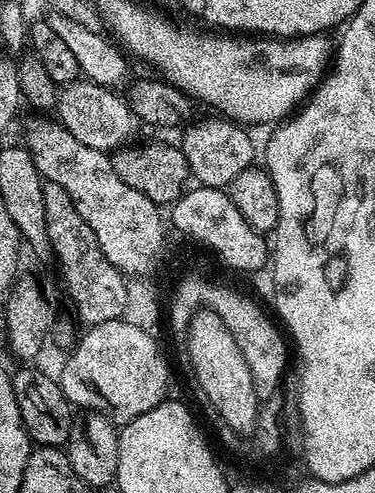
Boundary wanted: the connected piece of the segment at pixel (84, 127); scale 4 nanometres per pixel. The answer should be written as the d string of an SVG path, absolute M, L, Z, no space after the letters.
M79 79L73 84L65 86L59 92L58 104L56 106L57 120L74 139L78 139L86 147L92 147L93 150L108 153L123 148L129 142L127 140L132 138L138 129L140 130L142 124L131 111L129 102L123 96L121 98L116 95L116 93L111 88L93 83L87 79Z

